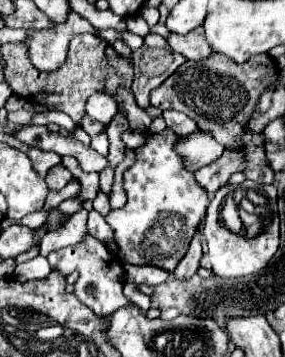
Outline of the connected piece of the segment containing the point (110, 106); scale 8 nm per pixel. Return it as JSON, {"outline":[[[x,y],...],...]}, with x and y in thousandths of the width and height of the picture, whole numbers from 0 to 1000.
{"outline":[[[326,263],[305,280],[305,319],[361,347],[382,347],[396,336],[396,325],[411,319],[411,291],[389,269],[368,263]]]}

